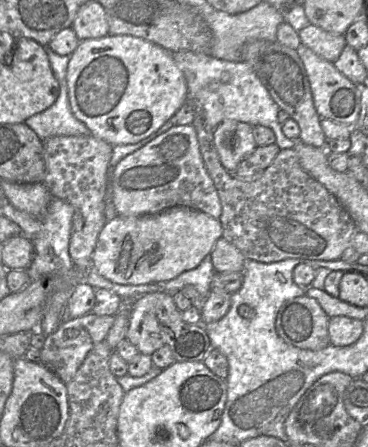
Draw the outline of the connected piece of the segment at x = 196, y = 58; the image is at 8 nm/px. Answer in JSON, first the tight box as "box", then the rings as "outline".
{"box":[171,51,298,150],"outline":[[[191,51],[171,53],[184,73],[188,86],[188,102],[192,107],[193,102],[201,104],[209,128],[214,130],[225,121],[238,121],[252,126],[263,125],[274,132],[275,144],[281,150],[295,147],[298,140],[292,140],[283,134],[282,125],[278,121],[279,106],[248,63],[217,59],[211,54]]]}

